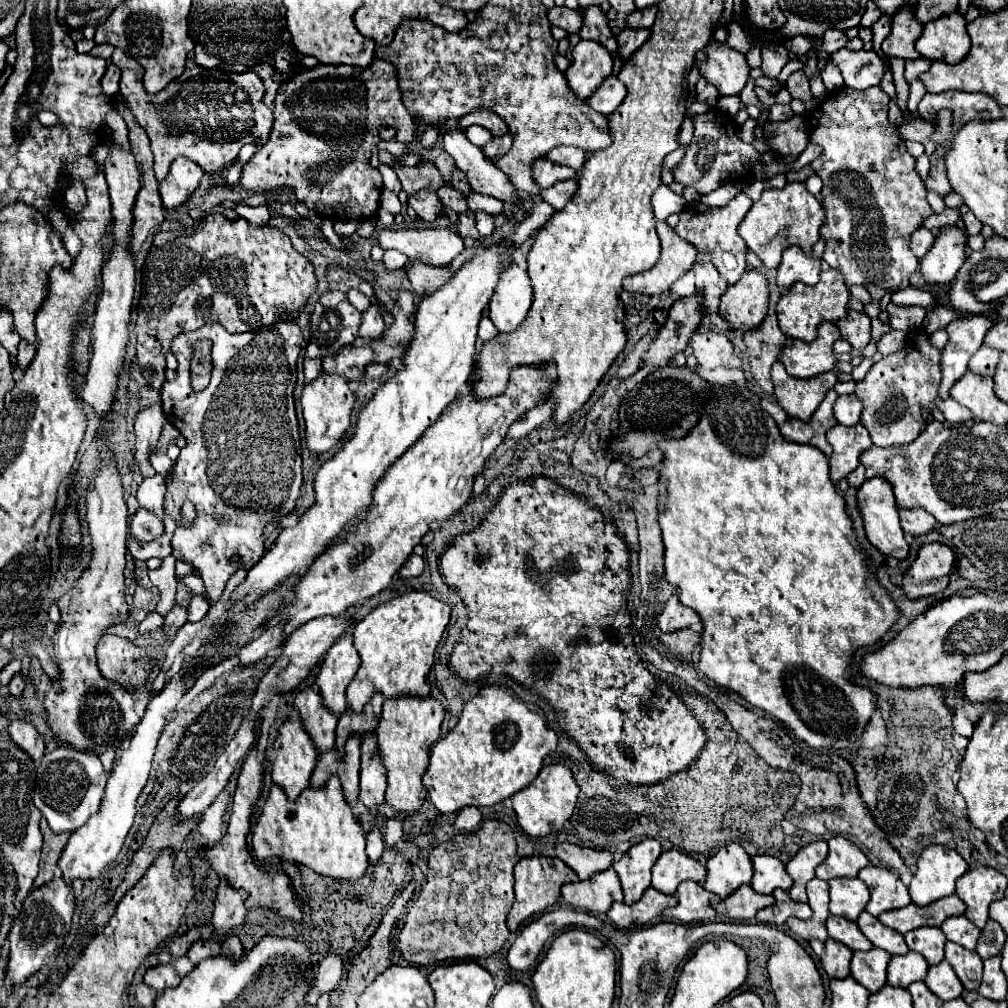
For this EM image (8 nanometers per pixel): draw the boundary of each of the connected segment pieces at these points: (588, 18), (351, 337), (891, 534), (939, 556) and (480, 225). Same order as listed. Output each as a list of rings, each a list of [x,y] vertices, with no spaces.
[[[587,7],[585,9],[585,21],[579,31],[579,37],[589,39],[589,41],[597,41],[603,47],[607,47],[607,51],[613,55],[613,67],[615,67],[613,73],[617,75],[621,71],[623,59],[617,53],[617,41],[609,29],[609,19],[601,7]]]
[[[327,291],[315,303],[311,313],[311,339],[305,347],[305,359],[323,359],[327,355],[335,355],[343,345],[353,343],[357,339],[361,313],[347,301],[343,291]]]
[[[879,477],[865,479],[865,483],[857,491],[857,507],[861,511],[863,527],[865,527],[865,535],[867,535],[869,543],[875,549],[879,549],[883,555],[891,555],[895,559],[905,559],[909,555],[909,545],[907,545],[903,529],[899,525],[897,503],[895,503],[895,495],[891,491],[891,485]]]
[[[925,543],[917,559],[903,575],[901,589],[909,599],[929,597],[943,591],[955,571],[957,555],[943,543]]]
[[[475,211],[475,217],[477,217],[477,231],[481,233],[481,237],[489,237],[495,231],[493,215],[489,215],[485,211]]]

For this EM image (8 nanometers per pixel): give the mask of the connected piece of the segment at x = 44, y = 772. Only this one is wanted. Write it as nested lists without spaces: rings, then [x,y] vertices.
[[[61,745],[55,751],[45,753],[37,767],[35,805],[47,819],[53,833],[73,833],[99,811],[105,783],[107,775],[95,753],[75,751]]]

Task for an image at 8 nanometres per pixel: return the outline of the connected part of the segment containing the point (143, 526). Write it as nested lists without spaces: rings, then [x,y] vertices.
[[[139,509],[131,519],[129,531],[137,541],[147,543],[147,541],[157,539],[163,533],[163,521],[155,517],[153,513],[149,513],[147,509]]]

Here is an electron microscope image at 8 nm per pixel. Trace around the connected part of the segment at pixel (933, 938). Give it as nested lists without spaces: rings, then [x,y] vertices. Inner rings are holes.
[[[919,927],[915,931],[909,931],[905,935],[905,941],[909,945],[911,951],[921,953],[927,963],[941,963],[945,959],[943,955],[943,947],[945,947],[945,935],[939,927]]]

